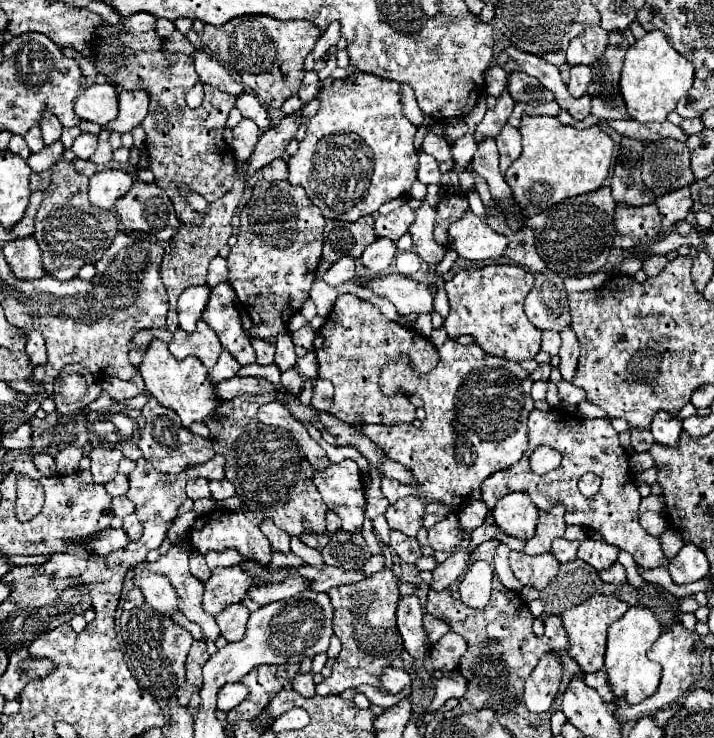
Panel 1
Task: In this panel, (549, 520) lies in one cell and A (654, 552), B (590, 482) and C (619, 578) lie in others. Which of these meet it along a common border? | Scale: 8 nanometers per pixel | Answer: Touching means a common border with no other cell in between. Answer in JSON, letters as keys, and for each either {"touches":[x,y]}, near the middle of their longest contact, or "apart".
{"A":{"touches":[564,510]},"B":"apart","C":"apart"}

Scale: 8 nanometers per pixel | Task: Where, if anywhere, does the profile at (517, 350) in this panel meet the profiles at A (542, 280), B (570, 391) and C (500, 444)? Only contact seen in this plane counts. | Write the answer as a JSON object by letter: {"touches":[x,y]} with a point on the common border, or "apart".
{"A":{"touches":[523,307]},"B":"apart","C":{"touches":[495,355]}}

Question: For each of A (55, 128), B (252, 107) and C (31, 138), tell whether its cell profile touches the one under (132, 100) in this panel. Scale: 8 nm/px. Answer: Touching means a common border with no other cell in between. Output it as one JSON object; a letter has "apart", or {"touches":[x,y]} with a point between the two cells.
{"A":"apart","B":"apart","C":"apart"}

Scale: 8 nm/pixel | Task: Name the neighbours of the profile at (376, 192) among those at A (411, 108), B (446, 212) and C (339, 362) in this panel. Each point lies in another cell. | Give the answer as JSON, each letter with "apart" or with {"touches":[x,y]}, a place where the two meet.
{"A":{"touches":[402,109]},"B":"apart","C":"apart"}

